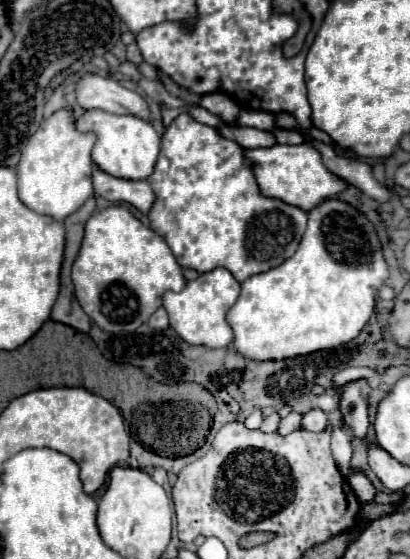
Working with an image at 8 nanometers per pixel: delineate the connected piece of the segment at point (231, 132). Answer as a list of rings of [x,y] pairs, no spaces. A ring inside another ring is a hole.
[[[219,127],[221,135],[237,141],[245,149],[261,149],[261,147],[273,147],[277,145],[277,139],[271,131],[261,131],[255,127]]]

